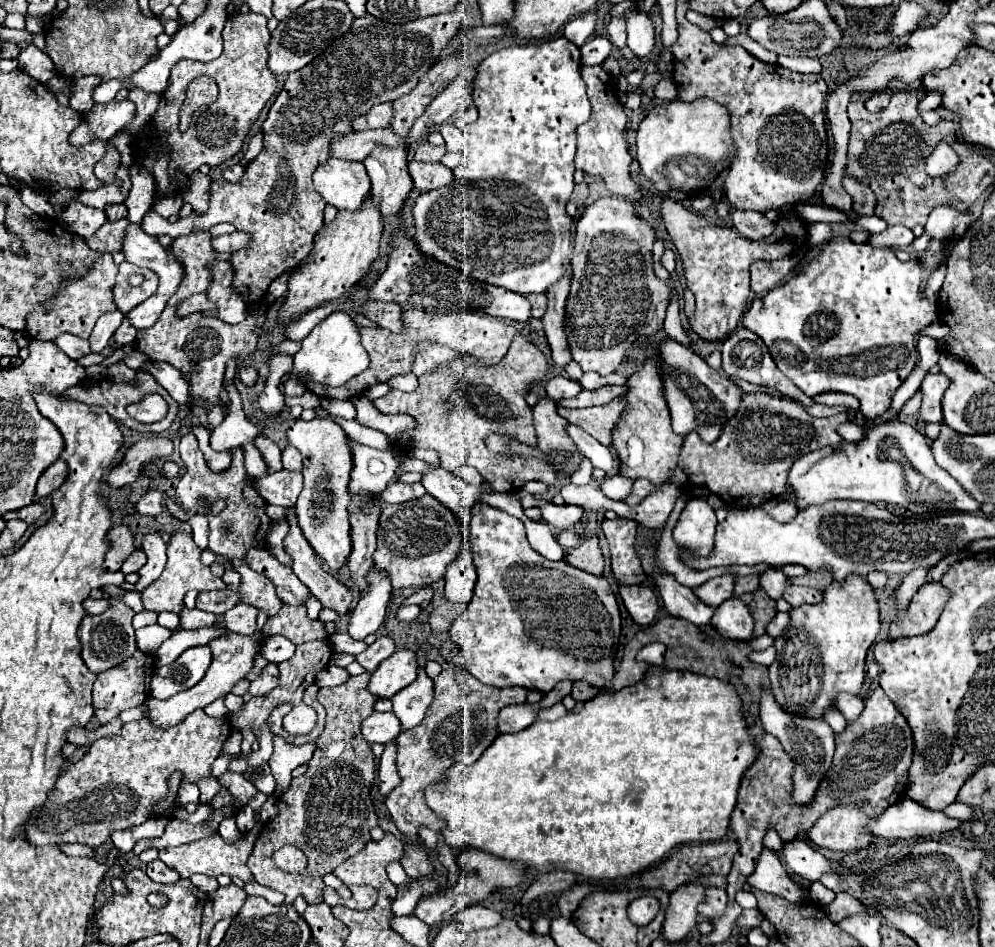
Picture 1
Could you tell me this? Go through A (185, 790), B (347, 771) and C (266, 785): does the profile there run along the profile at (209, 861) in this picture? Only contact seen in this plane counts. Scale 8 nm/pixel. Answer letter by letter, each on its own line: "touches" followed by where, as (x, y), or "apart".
A: apart
B: touches (251, 854)
C: apart

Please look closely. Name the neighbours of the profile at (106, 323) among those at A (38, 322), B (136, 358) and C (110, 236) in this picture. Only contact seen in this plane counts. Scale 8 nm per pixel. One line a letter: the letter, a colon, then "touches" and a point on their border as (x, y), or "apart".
A: touches (97, 320)
B: apart
C: apart

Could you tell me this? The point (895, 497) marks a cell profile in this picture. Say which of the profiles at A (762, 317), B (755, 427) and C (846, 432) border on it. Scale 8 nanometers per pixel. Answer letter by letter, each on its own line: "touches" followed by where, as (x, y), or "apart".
A: touches (863, 416)
B: touches (804, 455)
C: touches (859, 427)

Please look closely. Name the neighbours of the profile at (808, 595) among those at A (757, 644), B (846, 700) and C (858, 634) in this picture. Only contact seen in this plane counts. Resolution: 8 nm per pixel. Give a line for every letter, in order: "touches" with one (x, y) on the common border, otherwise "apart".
A: apart
B: apart
C: touches (809, 603)

